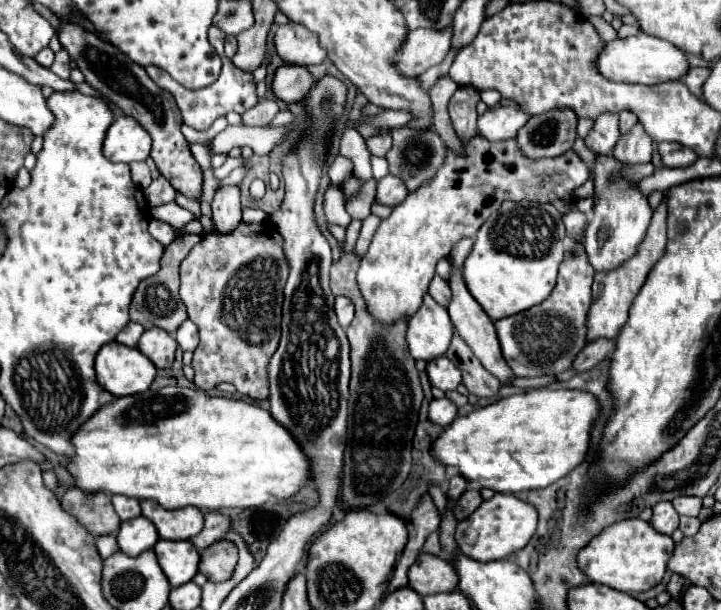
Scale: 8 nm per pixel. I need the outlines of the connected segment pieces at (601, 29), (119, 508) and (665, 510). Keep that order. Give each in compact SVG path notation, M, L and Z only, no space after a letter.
M586 17L594 27L596 27L596 31L600 33L600 37L604 39L604 41L614 41L614 39L618 39L618 33L612 29L612 25L610 23L606 23L604 19L600 19L600 17Z
M114 495L112 497L112 505L118 513L118 517L122 521L128 521L128 519L134 519L134 517L140 517L140 503L136 499L128 499L128 497L122 497L122 495Z
M662 501L662 503L654 505L652 511L654 511L654 515L652 515L650 523L656 531L670 535L674 529L678 529L678 517L680 515L676 513L676 509L670 501Z

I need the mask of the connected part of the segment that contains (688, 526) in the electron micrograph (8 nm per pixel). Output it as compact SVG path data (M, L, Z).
M680 517L680 529L684 535L694 535L700 529L700 519L698 517Z

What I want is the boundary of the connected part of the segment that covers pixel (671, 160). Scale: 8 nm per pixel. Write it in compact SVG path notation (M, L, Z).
M660 143L658 151L660 151L662 163L666 167L688 167L698 159L698 155L694 151L682 147L682 145L674 145L674 143Z

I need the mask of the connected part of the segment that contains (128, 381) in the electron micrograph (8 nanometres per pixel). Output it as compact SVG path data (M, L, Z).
M106 343L96 355L96 379L114 397L146 391L156 377L154 363L138 349Z

